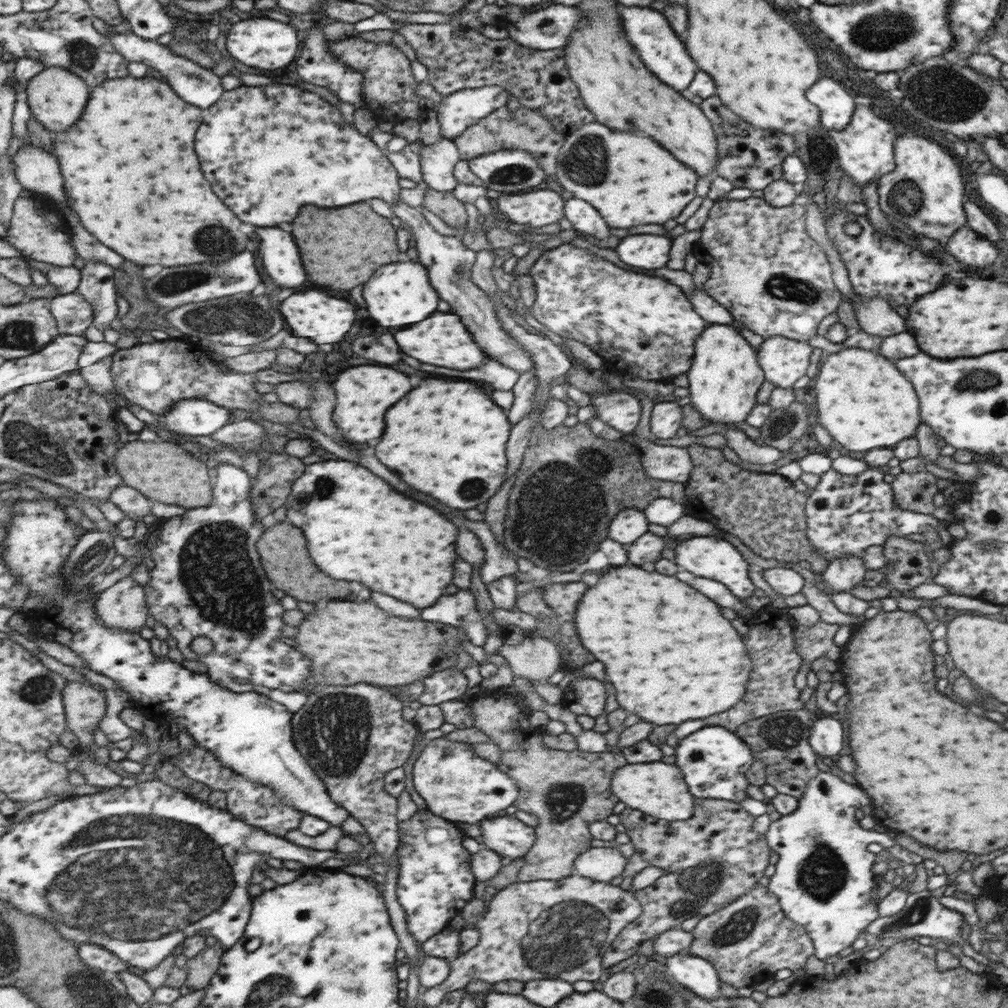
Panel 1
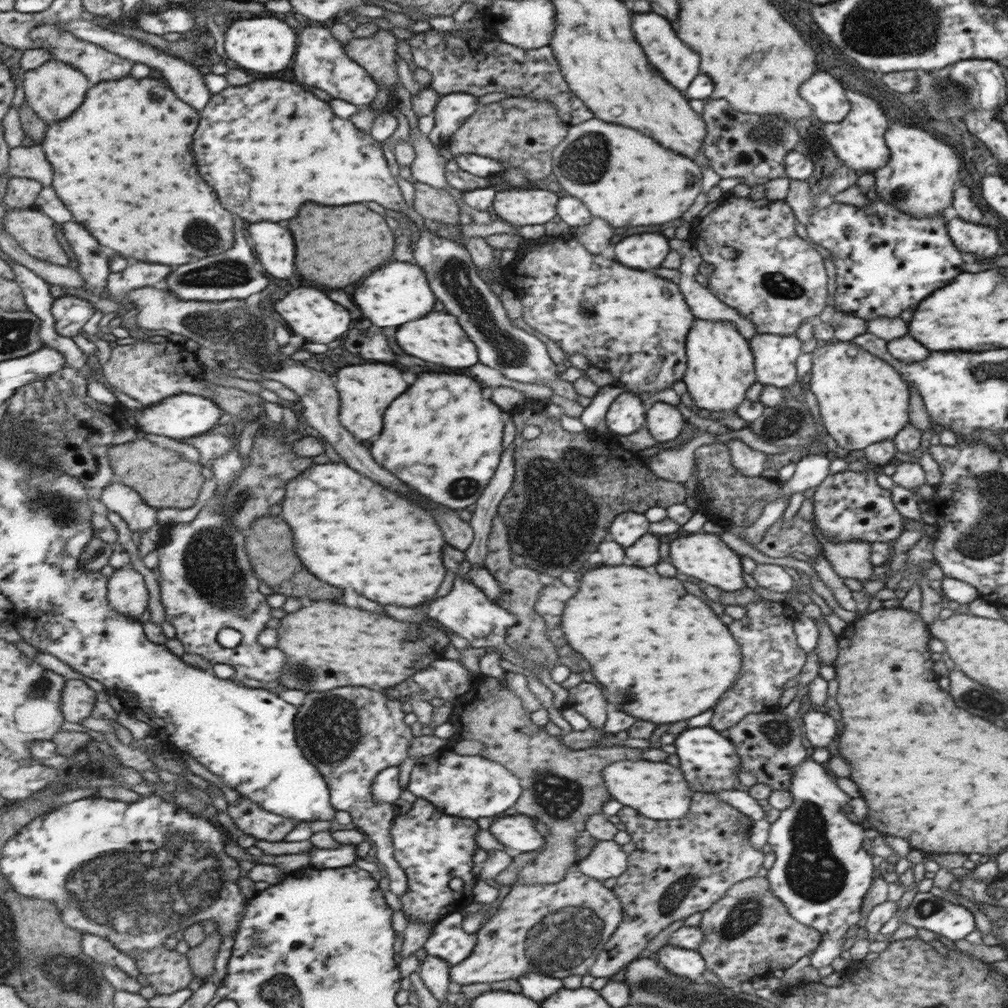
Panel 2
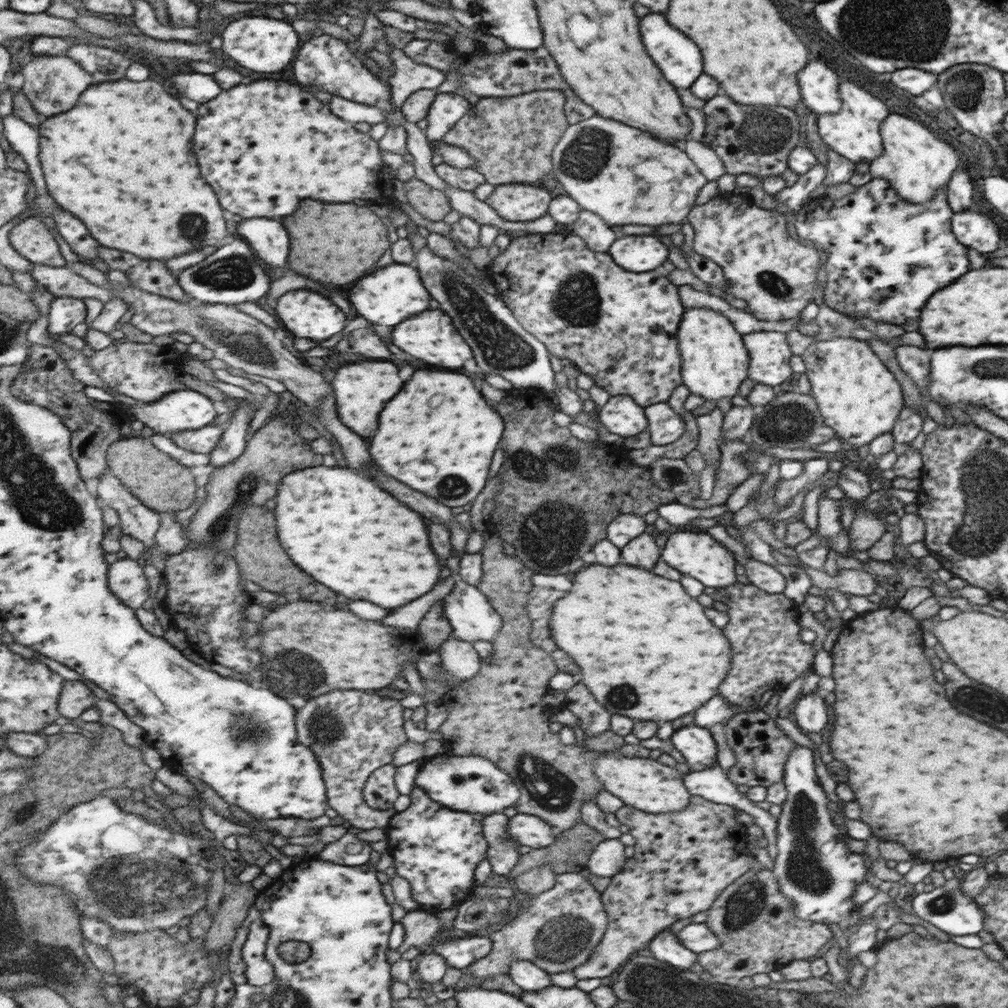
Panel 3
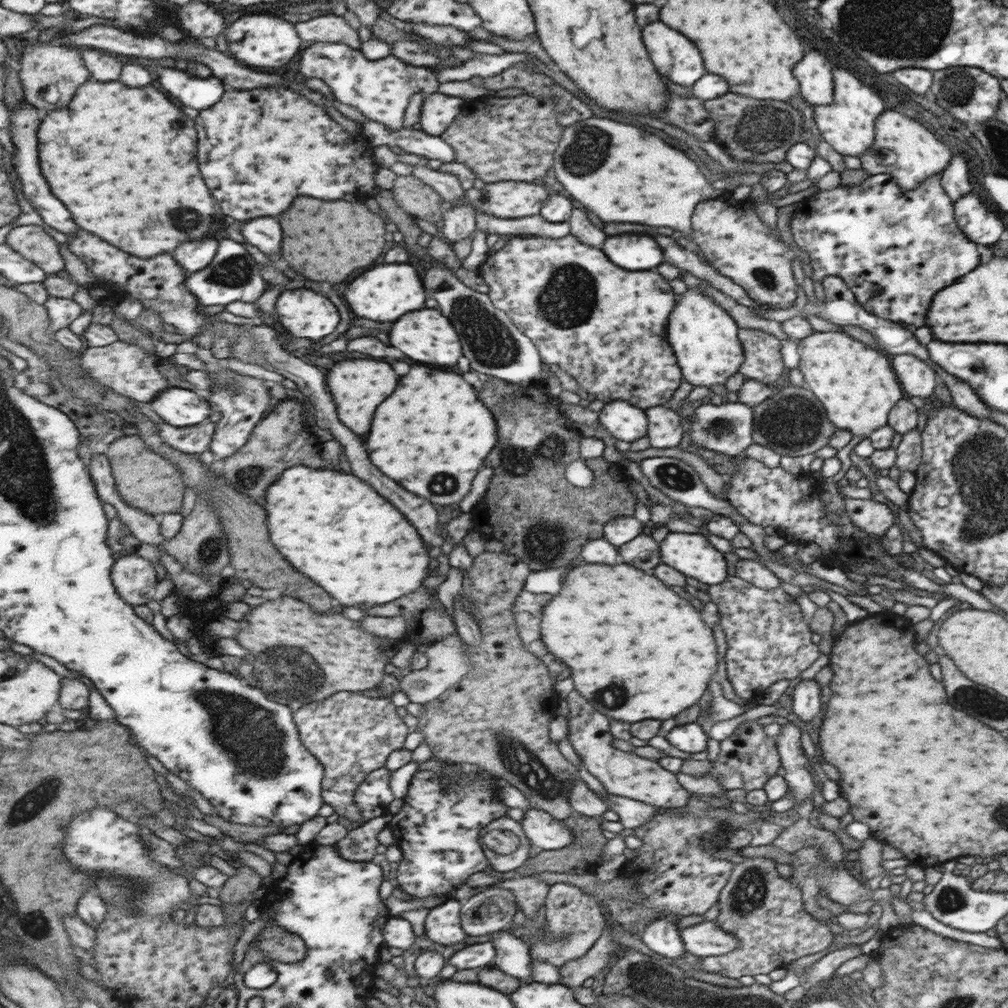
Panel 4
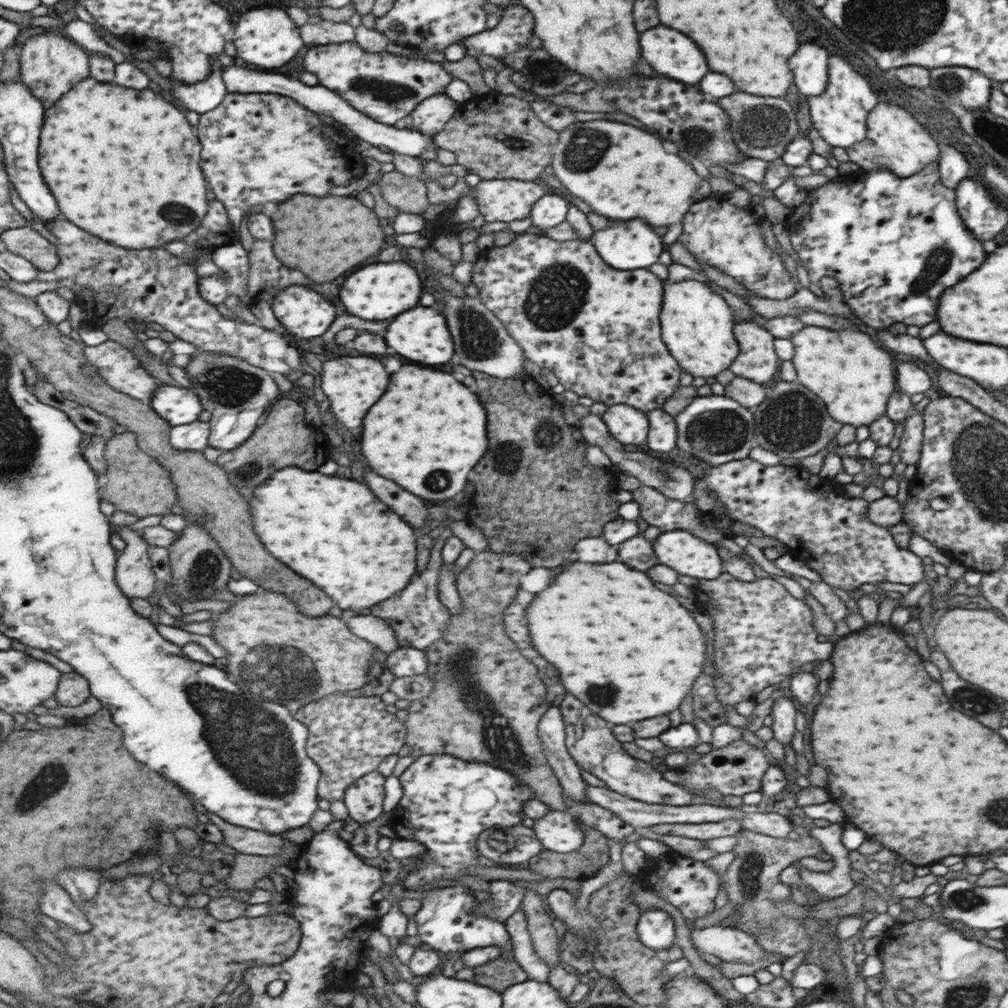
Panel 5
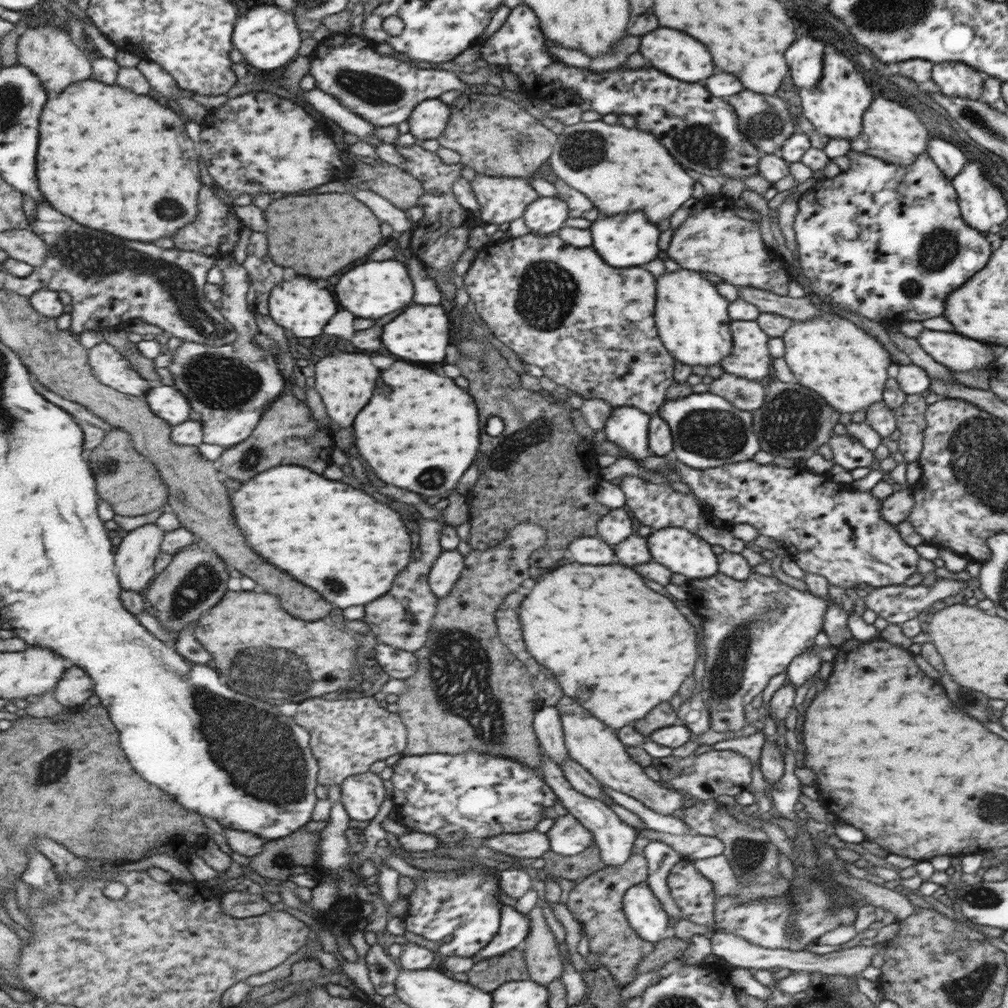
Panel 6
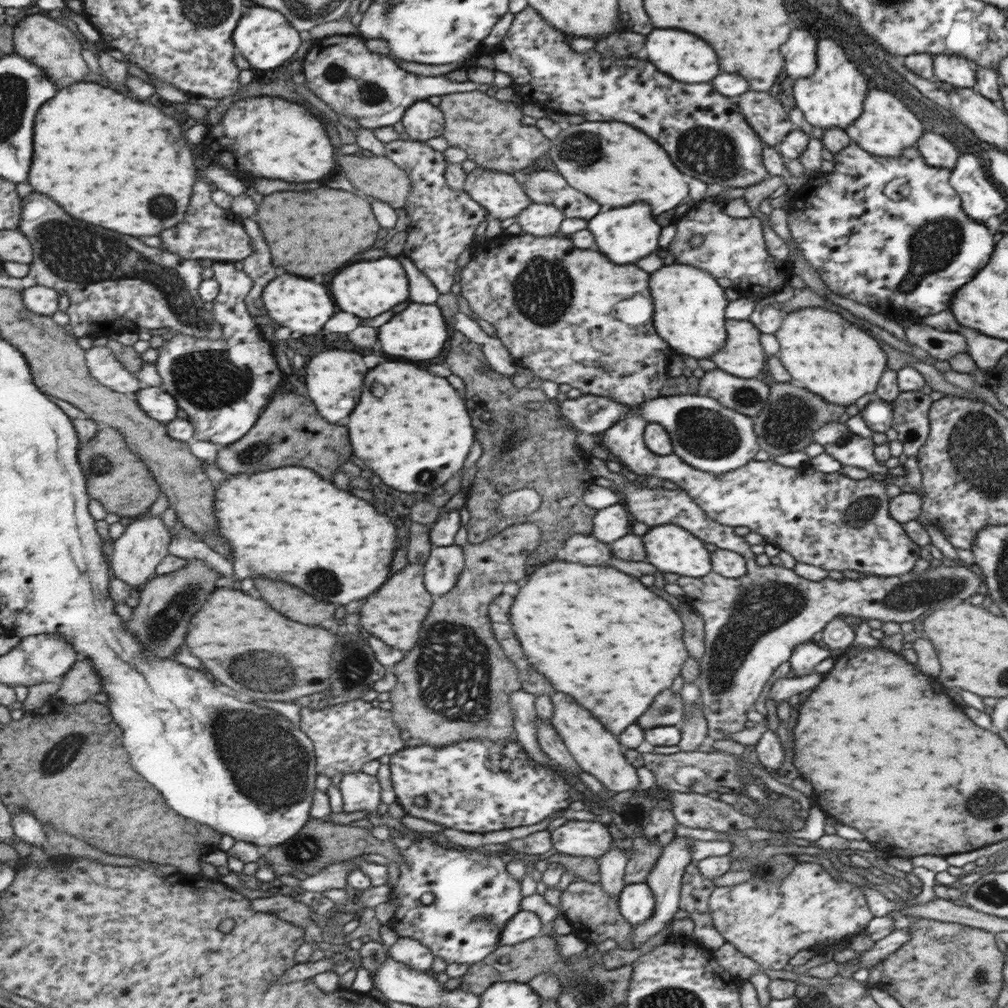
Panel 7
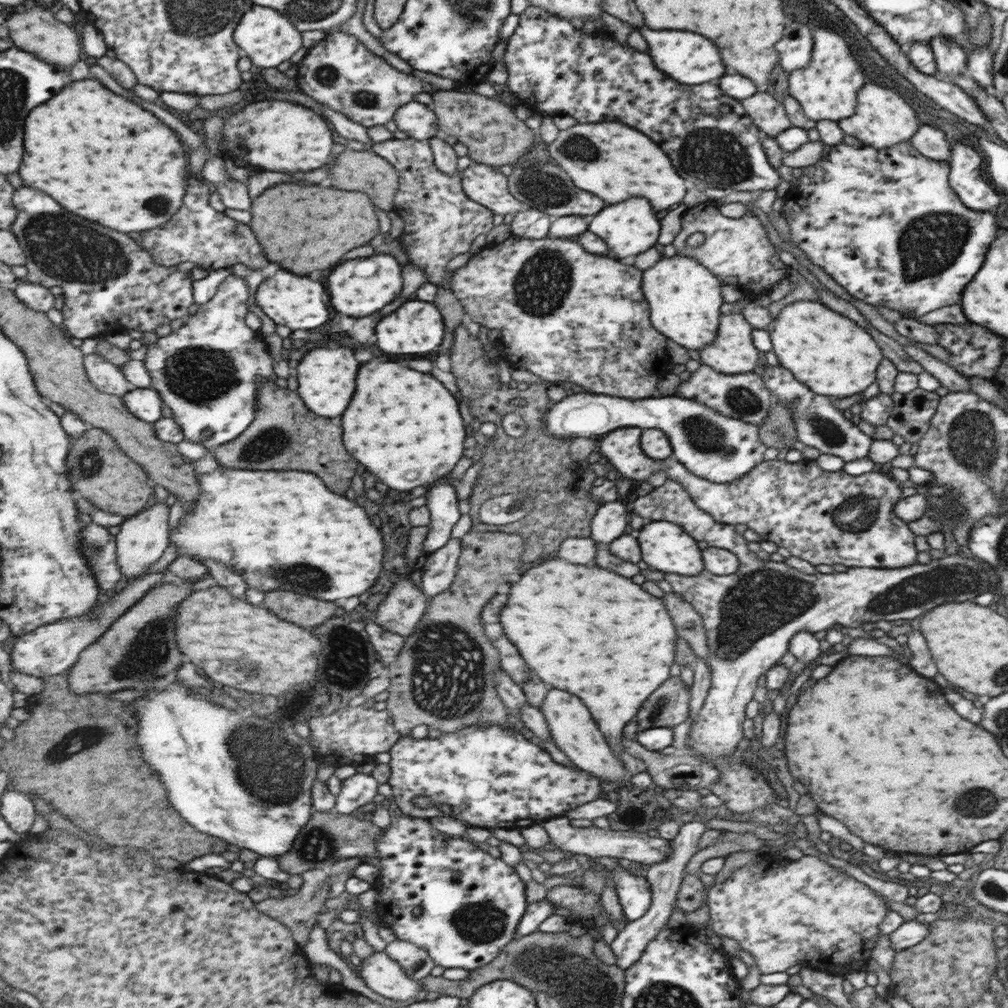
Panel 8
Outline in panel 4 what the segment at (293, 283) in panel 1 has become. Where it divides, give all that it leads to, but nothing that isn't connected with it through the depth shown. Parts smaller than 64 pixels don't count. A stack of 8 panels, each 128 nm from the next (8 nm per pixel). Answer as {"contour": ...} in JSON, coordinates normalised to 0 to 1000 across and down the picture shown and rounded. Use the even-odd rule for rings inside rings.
{"contour":[[[251,216],[243,219],[239,232],[247,242],[255,245],[261,252],[275,252],[281,238],[279,222],[269,216]]]}

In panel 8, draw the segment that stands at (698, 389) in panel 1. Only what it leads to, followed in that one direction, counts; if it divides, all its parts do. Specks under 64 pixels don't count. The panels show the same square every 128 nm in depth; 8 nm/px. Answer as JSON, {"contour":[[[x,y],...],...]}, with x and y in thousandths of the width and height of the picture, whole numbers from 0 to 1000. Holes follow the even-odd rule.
{"contour":[[[671,252],[656,256],[640,268],[640,298],[644,300],[648,325],[680,346],[697,346],[710,335],[709,327],[714,319],[717,293],[713,294],[711,276],[699,266],[688,256]]]}

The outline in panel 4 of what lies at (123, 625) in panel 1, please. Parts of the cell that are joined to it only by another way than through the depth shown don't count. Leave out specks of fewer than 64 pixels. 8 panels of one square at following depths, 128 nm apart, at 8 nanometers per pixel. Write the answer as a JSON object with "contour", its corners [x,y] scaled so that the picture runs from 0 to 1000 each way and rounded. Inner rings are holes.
{"contour":[[[127,549],[115,557],[112,579],[119,591],[132,601],[154,595],[158,571],[152,559],[141,550]]]}

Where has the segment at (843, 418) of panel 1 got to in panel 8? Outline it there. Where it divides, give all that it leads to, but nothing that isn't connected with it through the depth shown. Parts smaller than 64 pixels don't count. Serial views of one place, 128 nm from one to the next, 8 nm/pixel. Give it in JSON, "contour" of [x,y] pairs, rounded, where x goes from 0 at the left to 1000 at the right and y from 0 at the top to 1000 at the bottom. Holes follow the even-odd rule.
{"contour":[[[792,298],[778,304],[759,326],[771,359],[805,389],[826,397],[858,387],[868,377],[868,365],[876,355],[860,329],[811,299]]]}

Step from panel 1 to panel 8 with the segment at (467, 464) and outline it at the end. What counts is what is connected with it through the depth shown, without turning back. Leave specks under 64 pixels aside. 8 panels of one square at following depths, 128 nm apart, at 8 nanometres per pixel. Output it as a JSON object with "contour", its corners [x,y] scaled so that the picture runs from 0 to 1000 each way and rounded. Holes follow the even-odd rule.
{"contour":[[[370,355],[354,371],[354,391],[340,411],[342,446],[390,486],[408,486],[443,470],[459,450],[461,425],[449,393],[426,371]]]}

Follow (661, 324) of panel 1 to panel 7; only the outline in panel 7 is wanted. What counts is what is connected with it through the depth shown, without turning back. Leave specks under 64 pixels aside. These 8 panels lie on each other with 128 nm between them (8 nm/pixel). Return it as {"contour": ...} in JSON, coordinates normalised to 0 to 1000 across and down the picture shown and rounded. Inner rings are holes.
{"contour":[[[518,231],[503,236],[503,238],[501,236],[490,238],[489,236],[486,244],[481,244],[481,246],[483,248],[471,249],[461,264],[455,267],[453,280],[455,281],[456,293],[473,314],[489,323],[493,335],[511,357],[510,362],[513,365],[525,365],[528,368],[528,373],[533,373],[538,377],[547,377],[554,382],[563,381],[566,385],[575,387],[578,392],[606,394],[614,401],[623,404],[634,403],[637,399],[654,393],[654,385],[662,377],[660,363],[664,359],[666,347],[664,347],[662,340],[651,329],[648,329],[648,323],[646,323],[646,294],[642,288],[644,272],[640,272],[638,268],[634,268],[632,264],[626,264],[626,262],[612,264],[612,262],[604,260],[600,254],[596,254],[594,250],[572,248],[566,244],[566,240],[563,236],[555,236],[553,233],[532,235]]]}

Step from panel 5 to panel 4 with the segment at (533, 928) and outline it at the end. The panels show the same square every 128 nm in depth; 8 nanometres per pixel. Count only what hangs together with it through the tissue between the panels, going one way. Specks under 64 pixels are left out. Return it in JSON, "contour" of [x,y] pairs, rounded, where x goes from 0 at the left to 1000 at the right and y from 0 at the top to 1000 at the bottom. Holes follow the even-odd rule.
{"contour":[[[523,867],[523,869],[512,868],[506,872],[496,873],[493,876],[469,882],[476,886],[483,880],[494,880],[507,884],[507,887],[512,890],[511,897],[528,916],[529,912],[532,911],[532,904],[540,897],[540,892],[543,890],[546,879],[539,874],[529,871],[527,867]]]}

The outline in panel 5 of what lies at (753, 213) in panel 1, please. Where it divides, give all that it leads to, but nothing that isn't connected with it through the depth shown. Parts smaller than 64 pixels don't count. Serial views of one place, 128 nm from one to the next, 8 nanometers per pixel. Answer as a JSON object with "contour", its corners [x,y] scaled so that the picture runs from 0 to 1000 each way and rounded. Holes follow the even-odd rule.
{"contour":[[[695,198],[688,202],[688,208],[680,212],[678,230],[672,240],[680,244],[692,262],[707,264],[709,268],[725,274],[745,292],[767,298],[777,298],[787,294],[787,283],[783,272],[775,260],[767,260],[765,247],[757,242],[751,220],[737,206],[729,206],[721,200]]]}

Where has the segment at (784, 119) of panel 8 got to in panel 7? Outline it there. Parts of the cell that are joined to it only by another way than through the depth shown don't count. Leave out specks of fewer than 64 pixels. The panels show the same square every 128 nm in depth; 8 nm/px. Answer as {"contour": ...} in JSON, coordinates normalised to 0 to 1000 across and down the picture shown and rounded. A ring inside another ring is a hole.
{"contour":[[[739,91],[731,97],[731,105],[739,109],[739,117],[743,117],[742,124],[763,146],[769,147],[790,128],[790,124],[781,119],[777,105],[762,91]]]}

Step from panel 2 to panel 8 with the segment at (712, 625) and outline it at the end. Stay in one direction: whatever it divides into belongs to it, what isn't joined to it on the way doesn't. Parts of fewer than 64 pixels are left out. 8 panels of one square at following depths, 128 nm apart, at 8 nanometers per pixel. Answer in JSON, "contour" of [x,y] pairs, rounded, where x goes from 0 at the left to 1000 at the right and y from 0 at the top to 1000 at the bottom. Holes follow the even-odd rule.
{"contour":[[[543,556],[531,563],[527,563],[525,567],[519,567],[515,575],[511,579],[506,580],[505,585],[505,601],[501,601],[501,609],[497,609],[497,617],[501,617],[501,629],[505,629],[505,637],[509,637],[513,641],[513,645],[517,645],[517,653],[521,653],[521,659],[543,679],[547,679],[549,683],[555,685],[564,685],[566,688],[572,688],[572,692],[580,692],[580,700],[584,700],[584,704],[588,704],[588,712],[592,712],[592,720],[596,720],[596,728],[600,731],[600,736],[606,741],[607,746],[615,752],[615,748],[619,745],[616,740],[616,722],[630,710],[632,702],[636,700],[636,696],[658,677],[664,673],[664,659],[668,657],[668,639],[670,639],[670,625],[668,619],[656,599],[654,593],[638,587],[632,579],[628,579],[624,573],[616,573],[608,567],[596,565],[596,563],[582,563],[582,562],[570,562],[564,560],[561,556]]]}

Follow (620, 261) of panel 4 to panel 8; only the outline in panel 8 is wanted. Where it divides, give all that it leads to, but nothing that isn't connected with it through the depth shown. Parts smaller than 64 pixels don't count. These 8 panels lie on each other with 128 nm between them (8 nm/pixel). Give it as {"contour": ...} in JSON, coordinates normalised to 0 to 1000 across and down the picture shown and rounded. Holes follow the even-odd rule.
{"contour":[[[624,196],[624,200],[612,200],[608,204],[600,204],[596,212],[588,214],[582,228],[594,234],[610,256],[620,256],[620,254],[636,252],[650,242],[652,232],[654,232],[654,218],[650,216],[640,196]]]}

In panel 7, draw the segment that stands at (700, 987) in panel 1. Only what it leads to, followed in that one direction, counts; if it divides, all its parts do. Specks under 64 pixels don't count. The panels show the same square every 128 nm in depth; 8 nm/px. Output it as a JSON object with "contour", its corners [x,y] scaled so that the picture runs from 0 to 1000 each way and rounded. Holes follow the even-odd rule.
{"contour":[[[643,876],[621,877],[612,889],[614,909],[627,920],[643,914],[650,901],[650,892],[644,885]]]}

